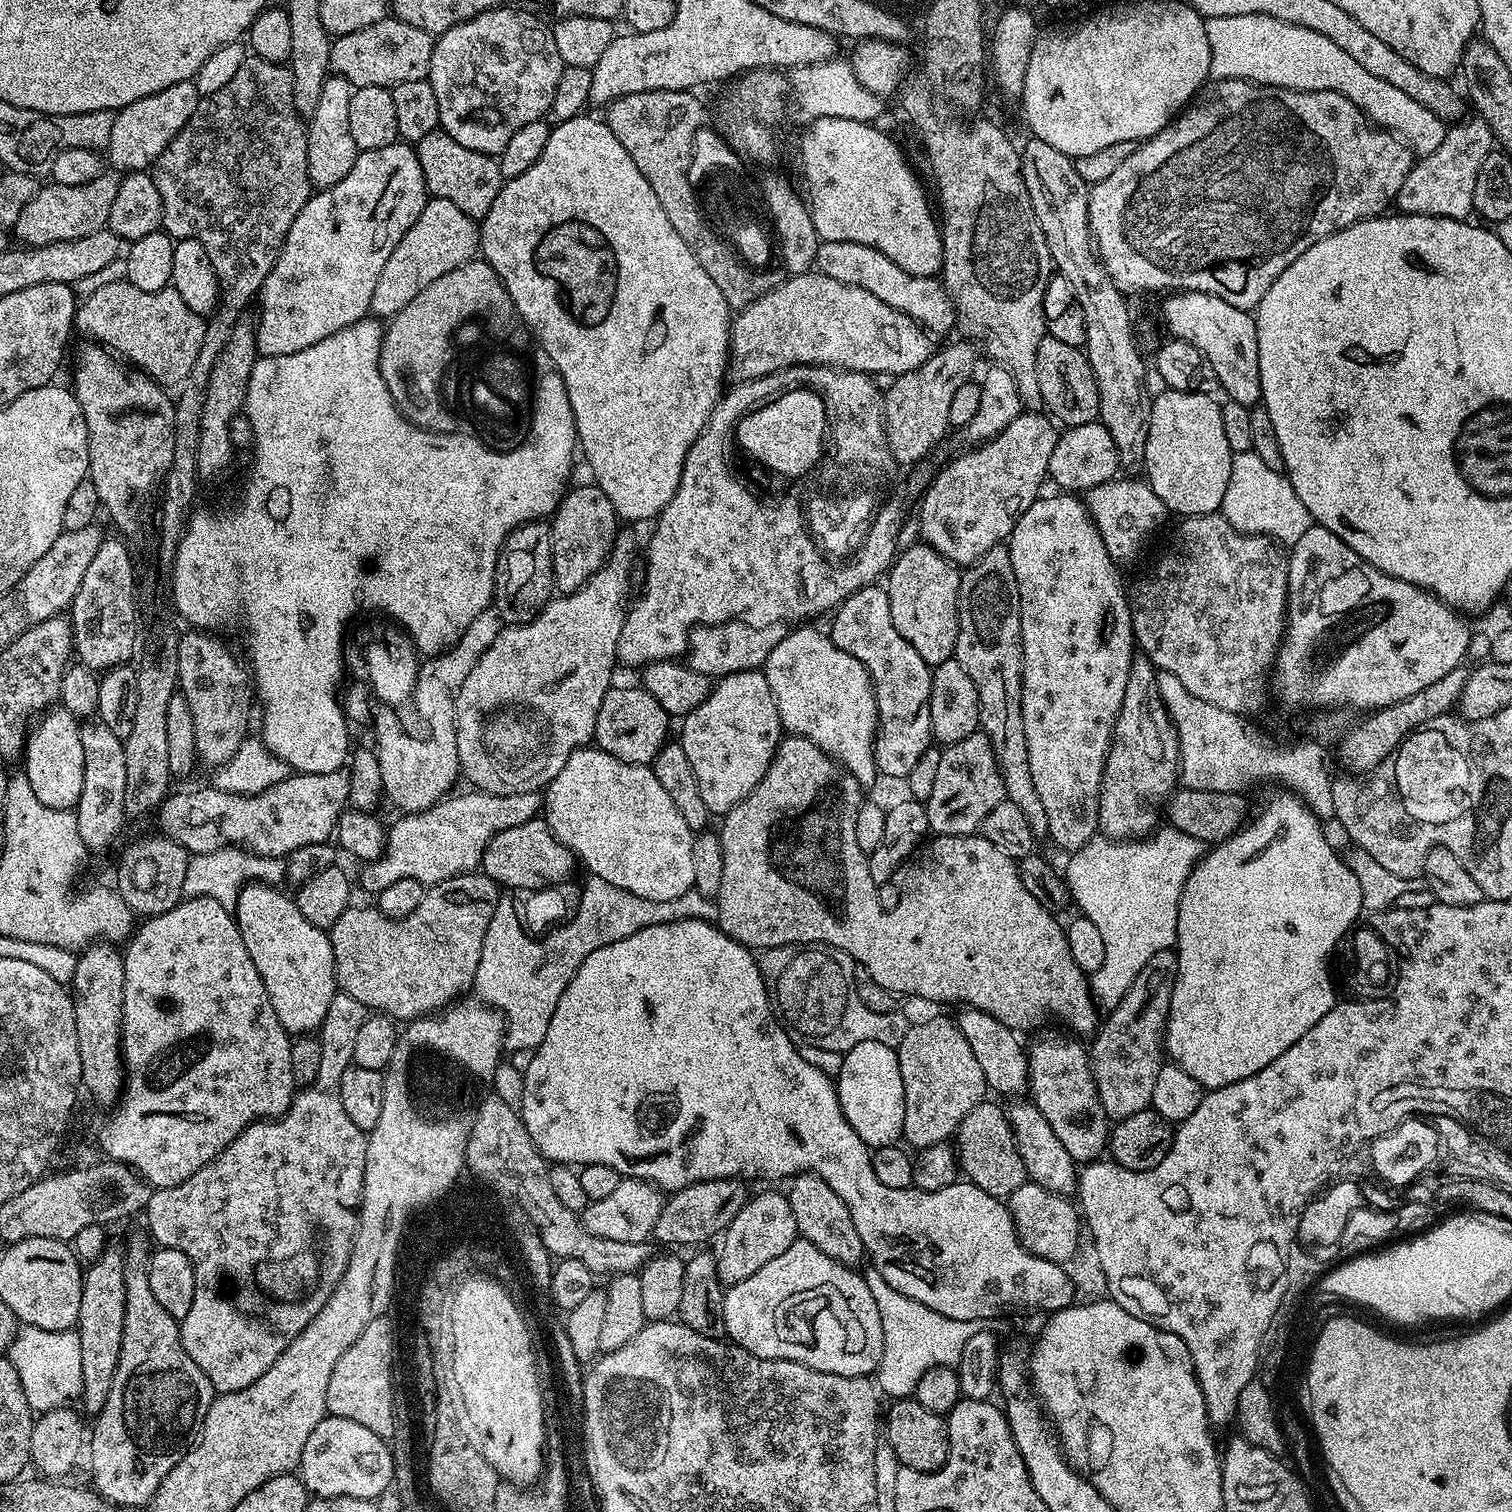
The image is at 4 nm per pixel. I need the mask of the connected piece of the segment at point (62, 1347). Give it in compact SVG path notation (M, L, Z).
M25 1324L17 1327L16 1338L6 1353L14 1370L18 1370L18 1379L22 1382L22 1391L26 1393L26 1402L33 1413L43 1414L56 1408L71 1405L71 1400L81 1399L82 1382L82 1342L76 1330L55 1332L42 1330L38 1326Z

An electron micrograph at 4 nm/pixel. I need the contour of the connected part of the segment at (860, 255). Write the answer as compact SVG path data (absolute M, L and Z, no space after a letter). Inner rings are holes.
M823 242L816 255L815 267L823 276L838 278L838 282L870 290L874 298L882 298L886 306L914 318L929 333L948 332L952 327L957 327L956 306L943 283L936 276L906 274L906 270L902 270L902 266L895 262L890 262L890 258L882 254L882 250L874 250L858 242Z

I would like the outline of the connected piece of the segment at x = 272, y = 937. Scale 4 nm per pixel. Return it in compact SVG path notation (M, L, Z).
M259 882L245 887L240 893L234 915L242 934L242 942L246 942L246 950L266 986L270 1006L274 1006L274 1014L278 1014L278 1022L282 1022L282 1026L293 1037L307 1036L322 1028L326 1009L330 1007L330 1002L338 991L332 938L325 929L306 922L306 917L302 915L302 910L298 910L295 899L289 893L287 896L280 891L284 890Z

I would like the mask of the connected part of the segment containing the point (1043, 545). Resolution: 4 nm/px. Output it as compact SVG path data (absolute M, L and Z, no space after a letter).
M1056 494L1060 496L1041 495L1030 506L1030 510L1026 510L1018 518L1018 522L1014 526L1014 530L1008 536L1006 547L1010 554L1010 566L1014 570L1014 578L1018 586L1018 594L1020 595L1020 645L1022 646L1022 726L1026 732L1026 754L1030 762L1030 778L1034 782L1034 790L1038 790L1038 798L1042 798L1042 807L1046 810L1046 822L1048 823L1048 836L1060 848L1065 848L1065 853L1071 854L1077 852L1079 848L1086 842L1090 842L1097 835L1098 825L1100 822L1100 783L1102 782L1102 774L1104 773L1104 763L1108 757L1108 750L1112 747L1112 731L1116 725L1116 719L1120 713L1122 706L1122 698L1126 694L1126 682L1128 681L1128 674L1132 669L1132 661L1134 659L1134 637L1132 634L1132 609L1128 606L1128 597L1126 595L1126 588L1120 585L1120 572L1117 561L1110 558L1110 554L1106 550L1106 546L1102 542L1102 536L1098 534L1098 530L1094 526L1092 516L1088 513L1087 508L1084 507L1083 499L1077 498L1072 494Z

